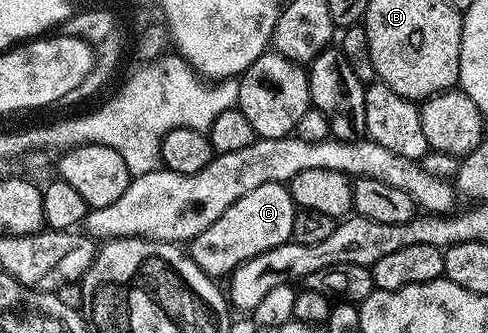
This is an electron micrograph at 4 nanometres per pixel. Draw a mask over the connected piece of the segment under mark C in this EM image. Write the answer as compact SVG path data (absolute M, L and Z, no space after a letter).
M265 182L257 186L257 190L249 190L245 198L237 198L233 206L217 218L217 222L201 230L201 234L189 242L191 261L207 276L230 277L235 269L249 262L249 258L257 258L257 254L265 254L265 250L288 243L296 211L295 199L291 197L291 189L286 183Z

